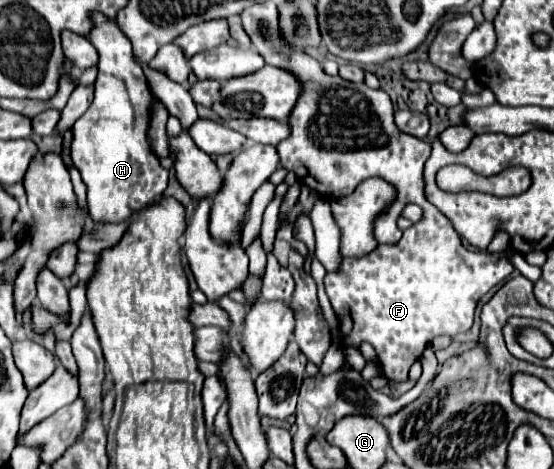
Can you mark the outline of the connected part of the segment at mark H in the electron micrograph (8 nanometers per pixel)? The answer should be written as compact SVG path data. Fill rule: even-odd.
M104 22L88 38L90 42L94 42L100 54L98 78L94 84L94 102L72 126L72 132L74 132L72 160L82 174L82 180L88 186L88 208L92 218L96 222L122 222L132 216L132 210L140 210L148 202L154 202L156 198L162 196L162 192L168 186L168 170L160 166L160 160L152 152L148 142L152 94L140 64L134 60L130 40L118 30L116 22Z

